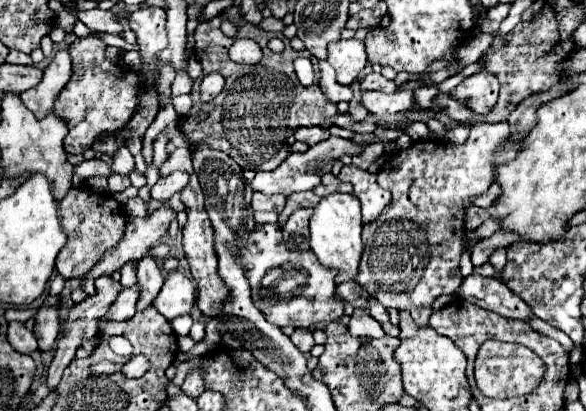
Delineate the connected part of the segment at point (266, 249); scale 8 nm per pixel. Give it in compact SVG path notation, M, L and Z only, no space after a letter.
M256 225L252 243L240 247L240 259L244 259L244 269L248 271L252 301L272 325L308 327L318 321L330 323L344 313L344 303L334 299L336 271L322 267L312 251L290 251L282 241L280 225Z

